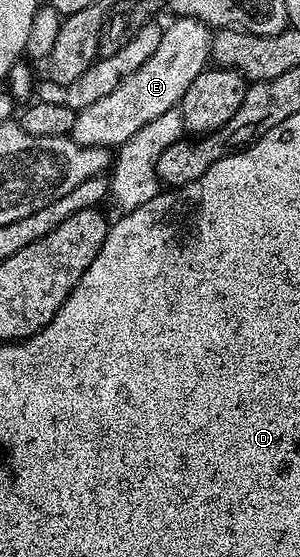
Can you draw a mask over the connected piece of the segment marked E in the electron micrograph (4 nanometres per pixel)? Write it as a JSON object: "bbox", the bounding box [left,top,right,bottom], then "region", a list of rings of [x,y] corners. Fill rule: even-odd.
{"bbox":[70,16,212,149],"region":[[[180,16],[171,21],[170,25],[167,23],[163,27],[160,46],[156,46],[152,58],[148,58],[148,62],[144,62],[136,74],[126,78],[116,90],[112,90],[112,94],[100,98],[100,102],[77,109],[78,117],[70,131],[74,141],[89,148],[117,149],[145,123],[181,105],[188,86],[192,86],[192,82],[196,82],[196,78],[211,63],[212,32],[196,18]]]}

